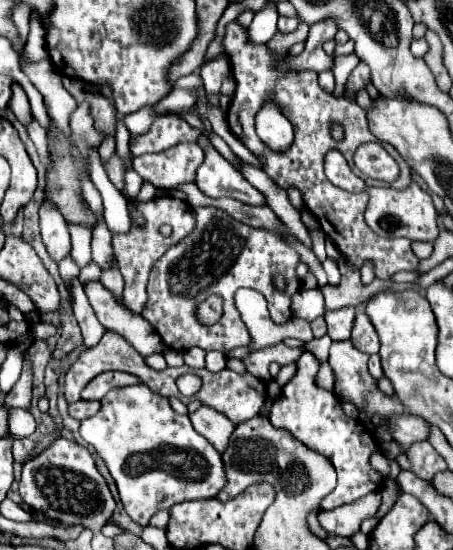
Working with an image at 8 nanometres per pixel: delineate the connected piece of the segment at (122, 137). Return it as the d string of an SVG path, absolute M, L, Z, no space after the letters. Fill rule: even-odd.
M119 116L119 122L117 122L117 134L115 134L116 153L125 164L131 161L133 155L129 150L129 130L125 128L125 124L121 122L121 116Z

